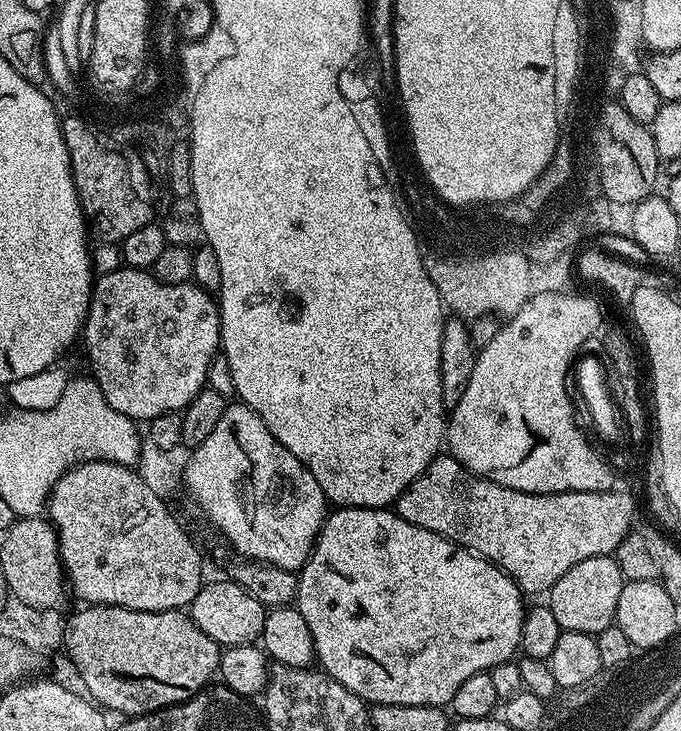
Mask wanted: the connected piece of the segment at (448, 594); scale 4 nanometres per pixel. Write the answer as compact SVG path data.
M337 507L332 511L327 513L324 525L320 527L320 532L316 536L312 554L298 573L294 604L299 608L302 618L306 618L306 626L310 626L314 656L318 664L320 660L319 667L338 682L342 682L346 690L350 690L372 706L377 704L444 706L451 702L454 690L458 690L458 686L462 686L462 682L466 682L470 674L487 672L499 664L509 663L517 655L526 611L525 597L519 586L502 569L453 540L447 540L444 536L406 522L388 508Z

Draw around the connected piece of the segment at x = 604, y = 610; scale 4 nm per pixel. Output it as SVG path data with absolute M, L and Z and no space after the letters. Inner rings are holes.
M615 555L586 558L586 562L578 562L578 566L570 566L558 582L547 593L546 603L554 610L554 618L558 618L558 626L566 632L581 632L596 636L602 630L613 627L618 597L625 586L622 570L618 570Z

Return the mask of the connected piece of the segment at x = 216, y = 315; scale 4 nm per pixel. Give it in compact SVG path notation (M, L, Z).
M119 267L114 269L113 272L106 273L105 276L97 275L95 277L92 286L92 297L88 303L88 316L84 320L82 329L82 344L84 340L84 348L88 351L88 364L92 367L92 372L90 372L91 379L95 380L97 386L102 390L106 402L110 406L114 406L114 410L126 414L131 420L150 422L154 418L158 418L158 414L180 412L187 408L192 399L207 385L210 362L221 351L220 309L217 301L195 282L163 284L157 276L152 275L151 271L143 268Z

